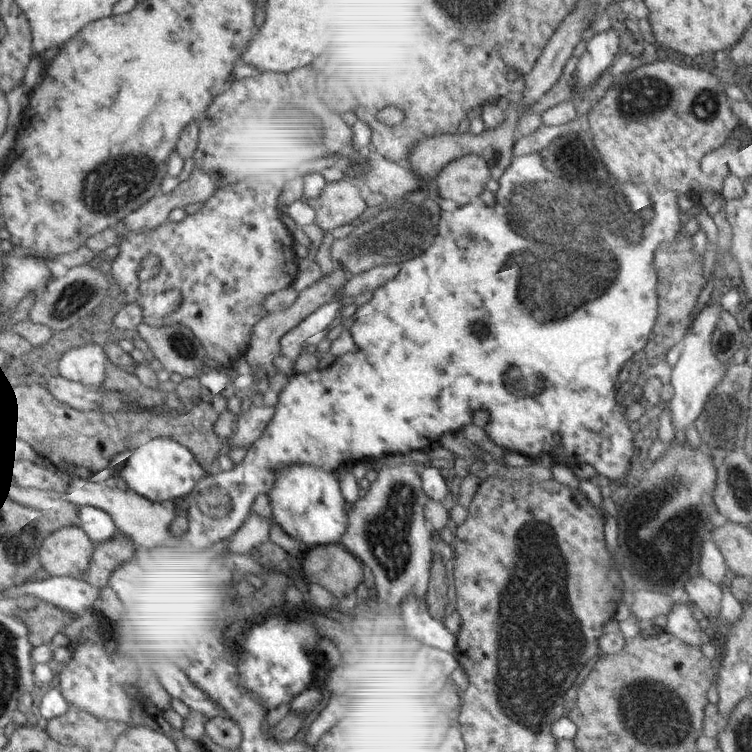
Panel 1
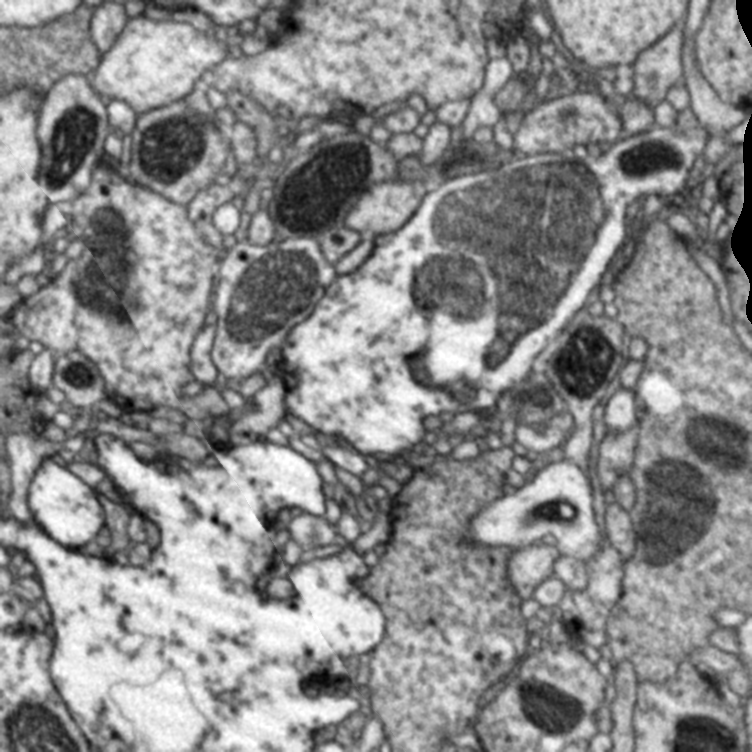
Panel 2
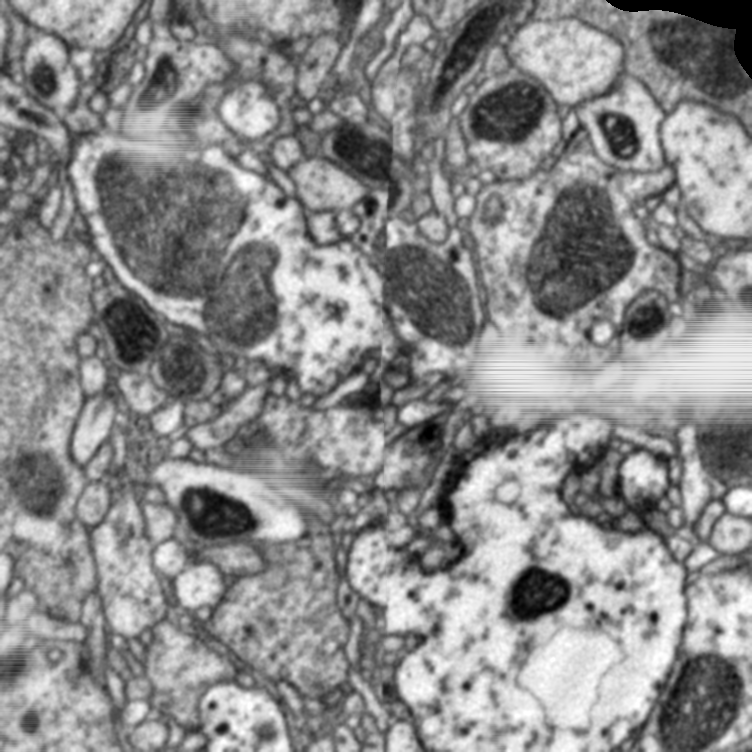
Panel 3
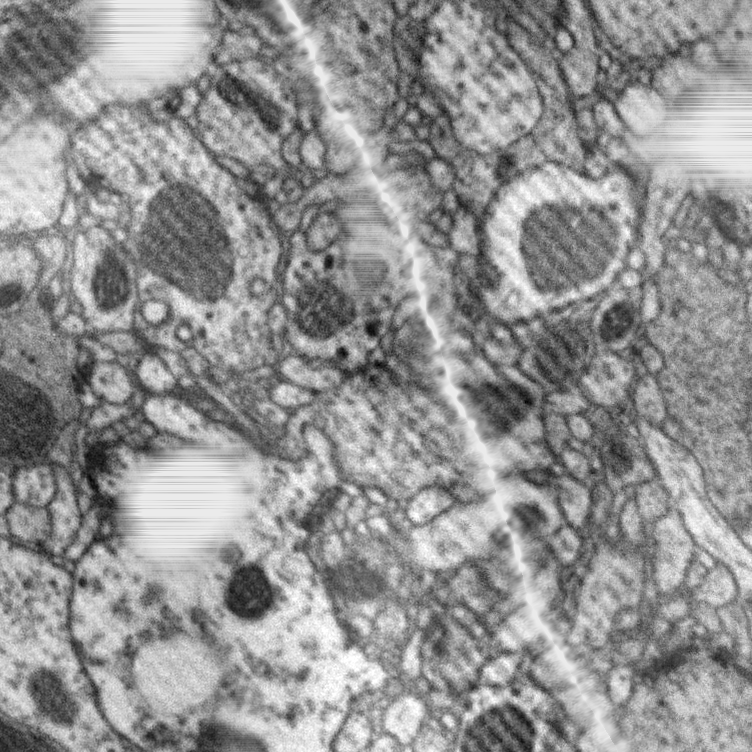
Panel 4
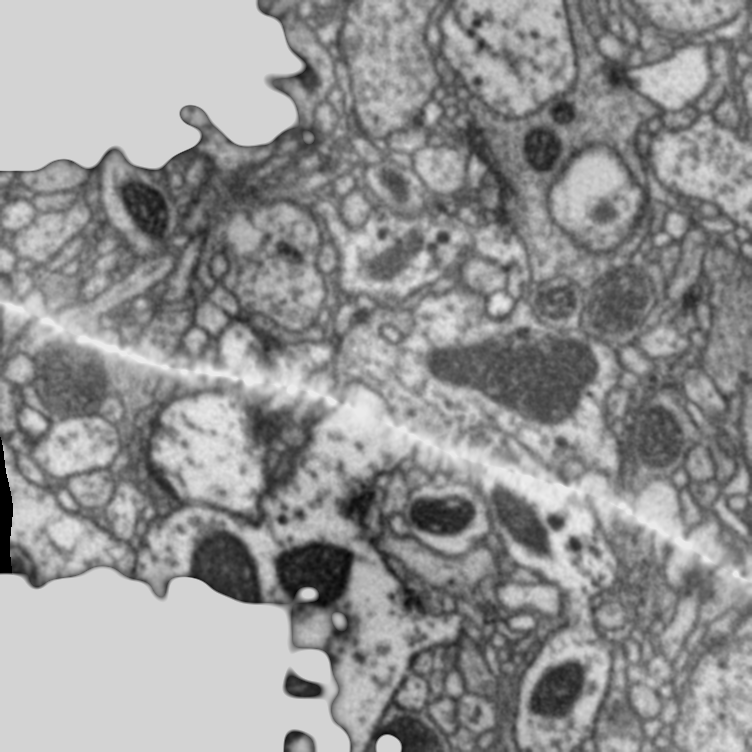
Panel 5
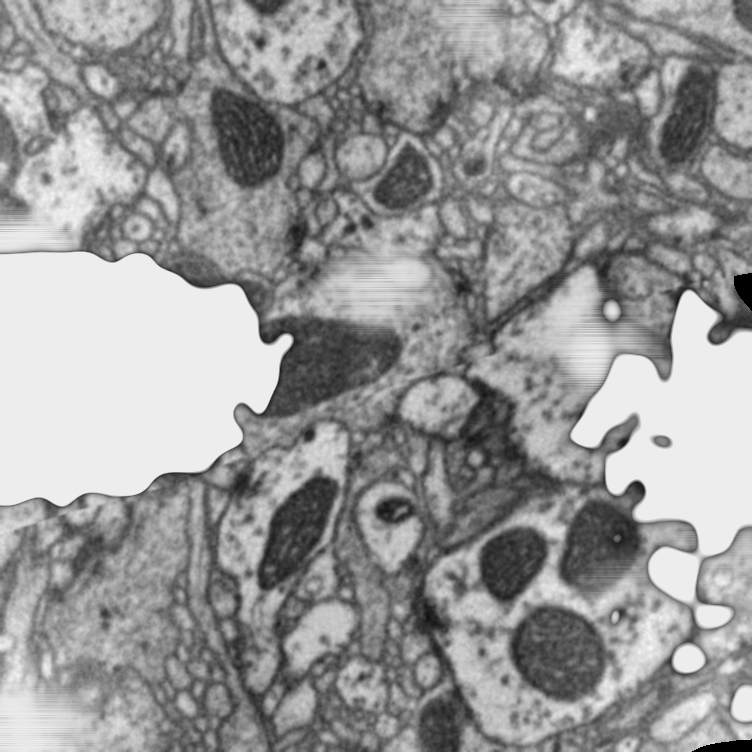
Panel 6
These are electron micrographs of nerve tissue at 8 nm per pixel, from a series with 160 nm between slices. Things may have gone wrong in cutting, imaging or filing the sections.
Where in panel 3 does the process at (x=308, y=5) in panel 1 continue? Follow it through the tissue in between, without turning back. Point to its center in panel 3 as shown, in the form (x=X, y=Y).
(x=573, y=61)

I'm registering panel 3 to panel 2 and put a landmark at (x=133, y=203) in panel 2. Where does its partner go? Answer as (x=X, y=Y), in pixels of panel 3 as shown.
(x=561, y=192)

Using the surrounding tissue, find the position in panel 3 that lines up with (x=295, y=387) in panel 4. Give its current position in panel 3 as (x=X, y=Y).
(x=458, y=391)

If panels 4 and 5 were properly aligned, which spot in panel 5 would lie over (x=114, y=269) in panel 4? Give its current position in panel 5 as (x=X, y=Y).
(x=152, y=232)

